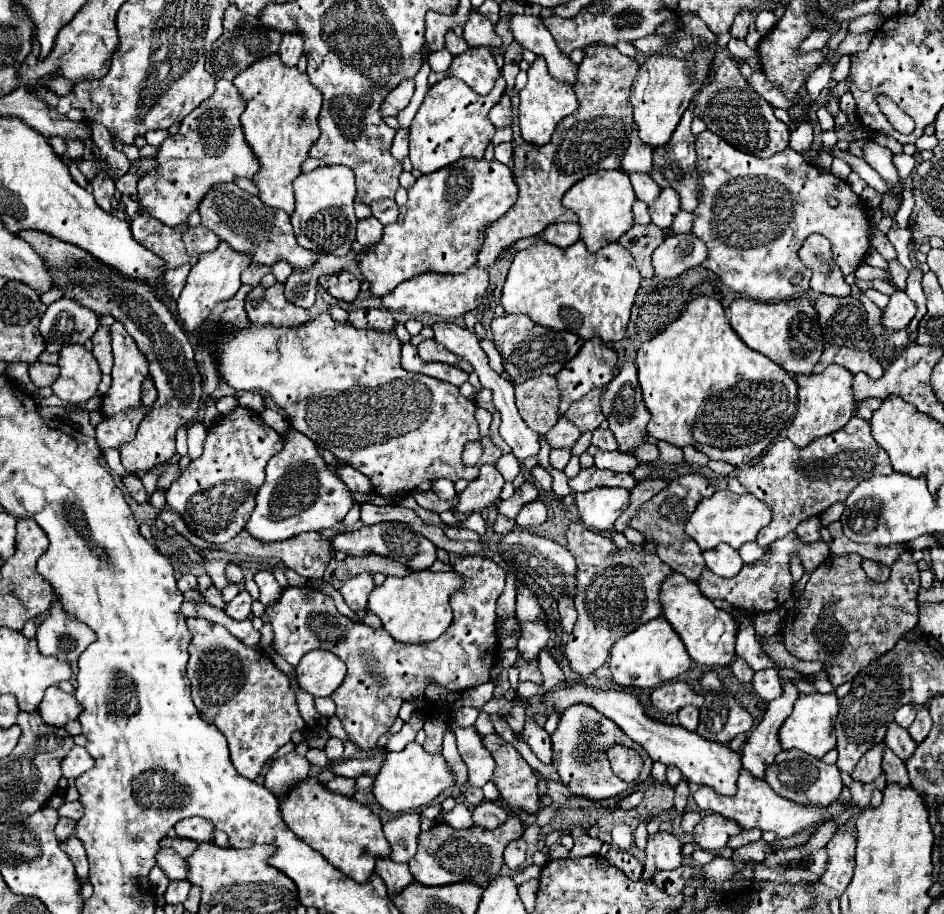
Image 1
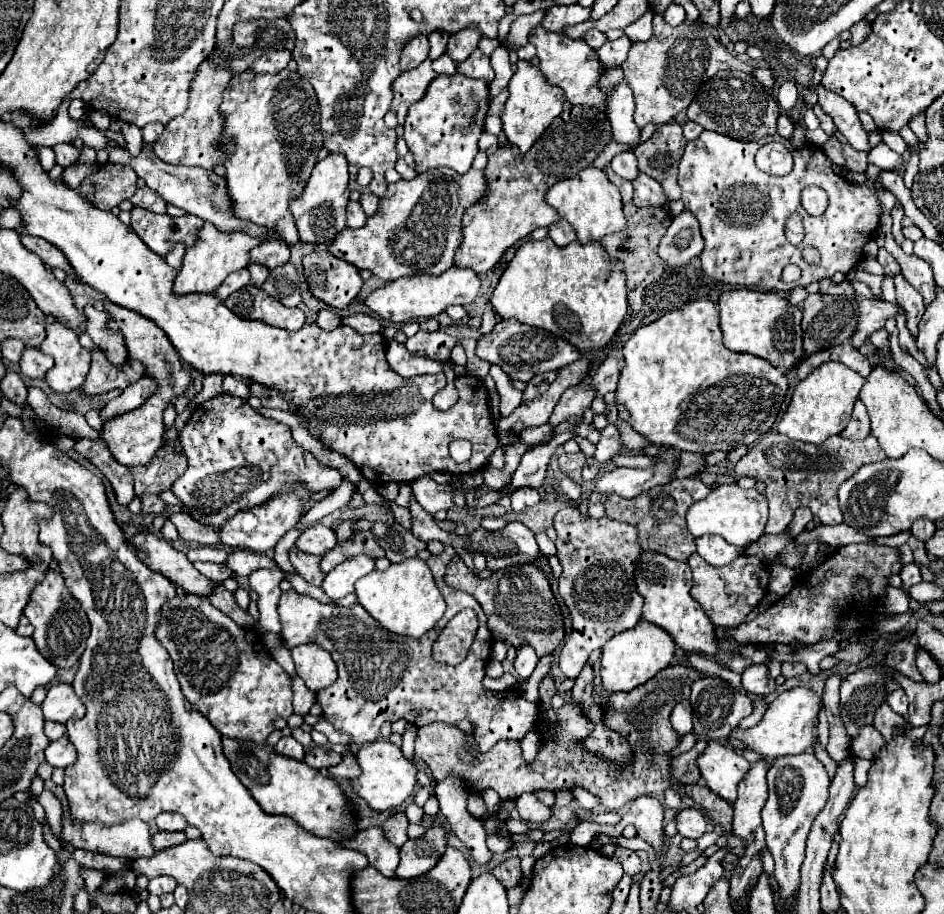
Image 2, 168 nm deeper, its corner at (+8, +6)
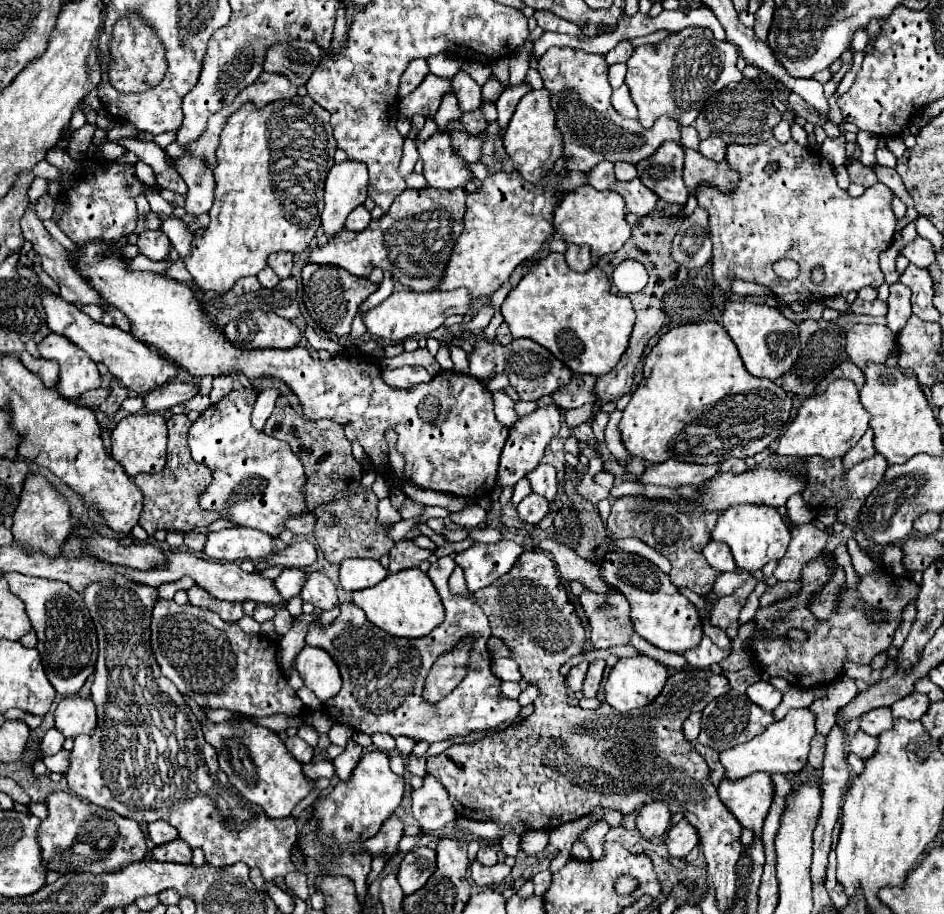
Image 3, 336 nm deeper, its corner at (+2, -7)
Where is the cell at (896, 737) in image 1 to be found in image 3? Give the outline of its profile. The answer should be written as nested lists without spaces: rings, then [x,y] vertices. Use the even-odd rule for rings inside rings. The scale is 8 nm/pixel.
[[[879,707],[879,709],[873,709],[873,711],[865,713],[865,715],[859,719],[859,727],[861,727],[861,731],[865,731],[867,735],[879,737],[881,731],[893,727],[891,707]]]

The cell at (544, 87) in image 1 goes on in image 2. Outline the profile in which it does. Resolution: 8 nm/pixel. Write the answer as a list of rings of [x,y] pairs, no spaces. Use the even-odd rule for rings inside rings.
[[[525,60],[517,62],[517,72],[513,74],[507,90],[509,100],[503,112],[503,132],[509,138],[509,142],[519,146],[521,154],[525,154],[533,146],[533,142],[543,134],[543,130],[563,112],[565,94],[561,88],[551,86],[535,64]]]

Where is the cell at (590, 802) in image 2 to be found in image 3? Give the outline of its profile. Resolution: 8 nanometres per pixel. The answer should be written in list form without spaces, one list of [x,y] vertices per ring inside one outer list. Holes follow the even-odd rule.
[[[597,807],[591,815],[595,815],[595,817],[601,817],[601,819],[605,819],[609,825],[615,825],[615,827],[621,827],[621,821],[623,821],[623,815],[619,813],[619,811],[611,811],[611,809],[601,809],[601,807]]]

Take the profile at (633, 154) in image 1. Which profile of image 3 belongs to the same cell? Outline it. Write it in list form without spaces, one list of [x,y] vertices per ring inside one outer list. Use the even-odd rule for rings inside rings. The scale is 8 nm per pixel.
[[[621,85],[619,89],[613,91],[611,95],[611,103],[615,107],[615,111],[623,117],[637,117],[637,107],[629,95],[629,89],[625,85]]]

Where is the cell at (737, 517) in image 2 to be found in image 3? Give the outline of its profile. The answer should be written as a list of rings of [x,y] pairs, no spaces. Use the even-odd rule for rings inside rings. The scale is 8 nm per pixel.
[[[733,505],[725,513],[719,515],[715,531],[711,533],[711,539],[723,541],[731,547],[731,553],[733,553],[739,569],[755,571],[755,569],[765,567],[769,561],[781,559],[785,555],[789,539],[791,539],[791,529],[783,523],[783,519],[775,507]]]

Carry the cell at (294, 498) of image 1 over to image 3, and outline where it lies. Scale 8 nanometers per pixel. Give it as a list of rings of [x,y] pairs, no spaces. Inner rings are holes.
[[[249,527],[223,529],[207,535],[203,553],[205,557],[219,561],[263,559],[273,553],[273,537]]]

